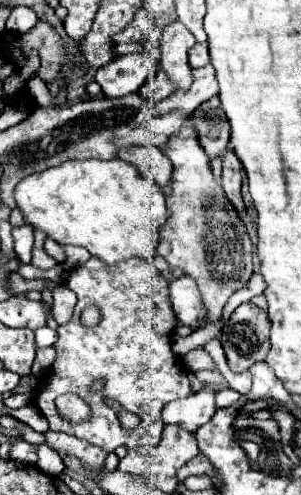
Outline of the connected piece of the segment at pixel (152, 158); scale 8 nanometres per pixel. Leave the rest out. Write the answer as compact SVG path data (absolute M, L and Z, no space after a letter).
M137 145L131 149L123 149L119 153L119 157L123 161L135 165L143 177L155 181L165 191L169 189L169 171L173 169L173 165L169 163L169 159L165 159L165 153L161 149Z

